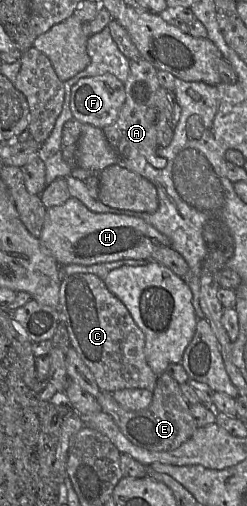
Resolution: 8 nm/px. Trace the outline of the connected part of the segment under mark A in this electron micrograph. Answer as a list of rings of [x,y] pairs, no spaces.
[[[141,59],[130,63],[130,73],[124,83],[126,98],[116,121],[105,127],[103,133],[117,155],[122,160],[134,160],[144,157],[156,169],[166,166],[167,160],[156,154],[157,142],[157,109],[154,107],[154,95],[161,87],[157,78],[157,69],[148,61]]]

